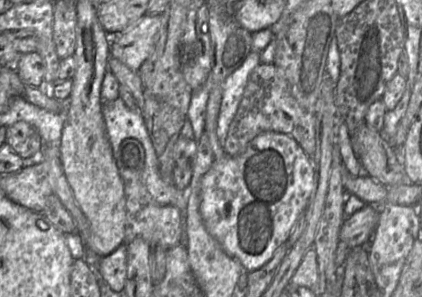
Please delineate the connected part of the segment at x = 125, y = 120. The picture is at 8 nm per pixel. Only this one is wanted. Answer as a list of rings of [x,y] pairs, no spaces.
[[[119,97],[111,102],[103,102],[102,114],[108,138],[114,144],[127,138],[138,140],[145,151],[146,172],[155,170],[155,148],[140,109],[129,109]]]

